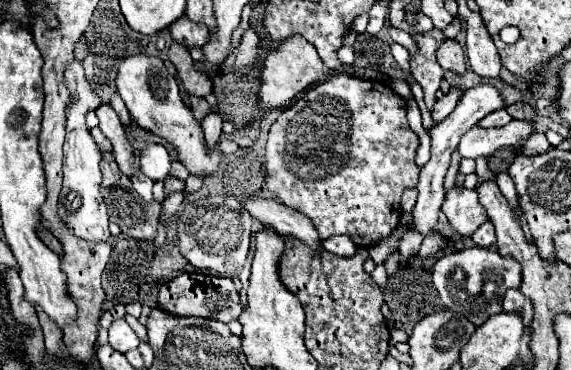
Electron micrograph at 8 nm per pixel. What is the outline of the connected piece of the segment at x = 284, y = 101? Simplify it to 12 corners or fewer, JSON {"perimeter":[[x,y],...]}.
{"perimeter":[[301,36],[265,58],[261,106],[289,106],[333,72]]}

